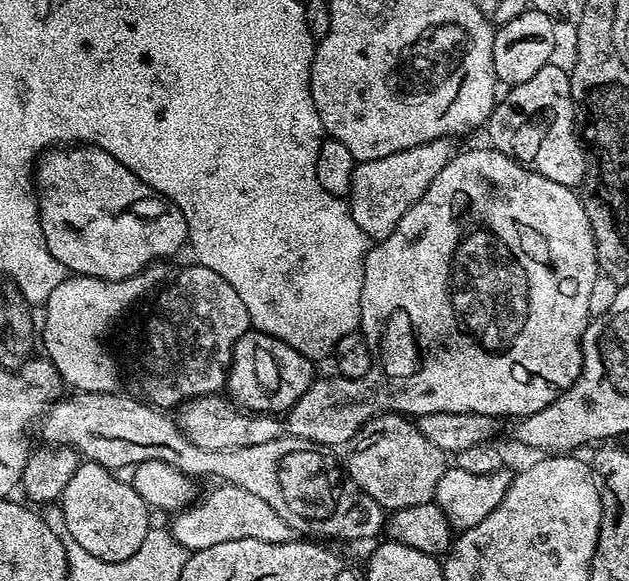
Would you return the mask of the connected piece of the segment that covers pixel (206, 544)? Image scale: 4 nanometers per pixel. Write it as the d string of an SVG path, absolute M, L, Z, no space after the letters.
M217 485L213 492L183 511L172 516L171 532L176 542L185 547L189 553L211 549L211 545L219 545L223 541L239 541L254 539L255 541L271 541L272 543L288 543L294 538L293 532L263 501L263 497L255 497L255 493L247 493L247 489Z

